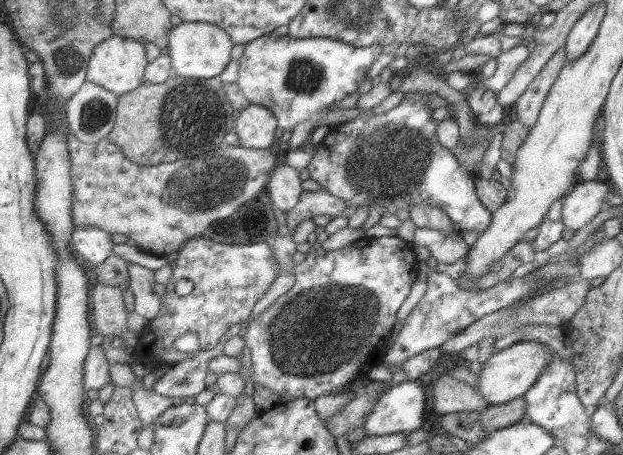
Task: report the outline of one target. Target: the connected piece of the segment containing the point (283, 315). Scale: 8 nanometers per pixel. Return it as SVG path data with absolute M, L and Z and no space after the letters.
M395 235L369 238L369 236L365 236L355 243L352 246L347 246L347 248L337 251L324 251L322 248L314 250L312 248L309 252L310 256L303 263L298 263L297 270L295 270L296 283L294 287L281 296L261 315L251 321L245 337L248 347L252 351L253 368L252 371L247 371L252 384L261 384L265 388L270 388L284 402L303 398L317 400L321 396L331 395L331 392L335 392L335 390L343 393L351 389L362 380L365 380L366 377L369 377L371 370L387 363L388 347L391 345L390 336L393 335L393 330L395 330L395 326L399 322L399 310L401 310L401 306L411 296L411 290L413 290L415 282L419 280L419 272L421 272L421 268L419 268L420 263L417 253L415 253L413 240L410 237L404 236L401 238Z

